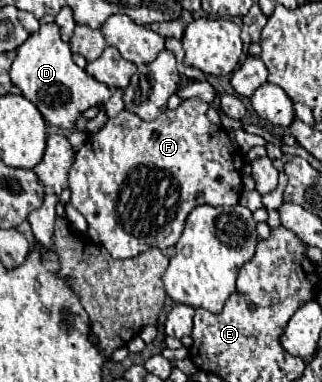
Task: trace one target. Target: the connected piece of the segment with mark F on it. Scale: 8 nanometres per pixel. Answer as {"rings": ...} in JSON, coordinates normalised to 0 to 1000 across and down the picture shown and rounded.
{"rings":[[[584,257],[571,262],[547,288],[516,288],[509,298],[497,298],[497,309],[472,314],[472,319],[447,319],[435,309],[422,309],[422,298],[398,298],[391,288],[373,293],[360,309],[342,309],[304,351],[280,356],[267,366],[267,377],[236,398],[230,408],[230,429],[211,445],[211,482],[217,482],[217,534],[267,571],[273,592],[292,597],[311,618],[311,639],[348,665],[348,675],[416,675],[441,660],[453,660],[460,649],[528,649],[553,634],[565,602],[571,602],[571,581],[584,571],[584,560],[621,539],[621,534],[652,534],[652,539],[727,539],[739,534],[739,518],[752,508],[752,435],[758,435],[758,408],[745,398],[733,398],[733,387],[720,382],[708,346],[689,330],[671,330],[646,314],[640,288],[652,277],[640,267],[627,267],[621,257]]]}

